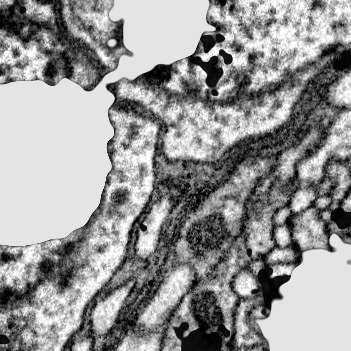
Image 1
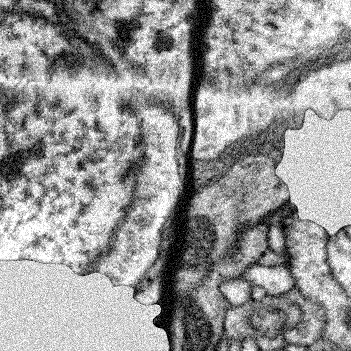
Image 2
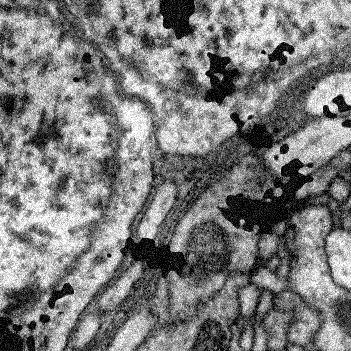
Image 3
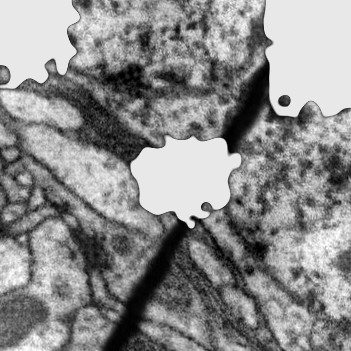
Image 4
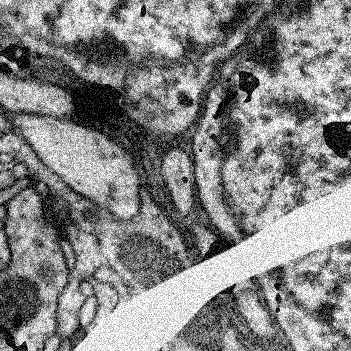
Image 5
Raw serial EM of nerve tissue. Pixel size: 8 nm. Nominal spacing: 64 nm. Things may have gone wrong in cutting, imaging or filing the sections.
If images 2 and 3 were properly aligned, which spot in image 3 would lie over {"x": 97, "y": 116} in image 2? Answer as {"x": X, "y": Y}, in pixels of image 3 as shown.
{"x": 68, "y": 115}

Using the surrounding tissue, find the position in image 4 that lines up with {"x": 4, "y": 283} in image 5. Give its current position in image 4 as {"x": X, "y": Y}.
{"x": 17, "y": 298}

